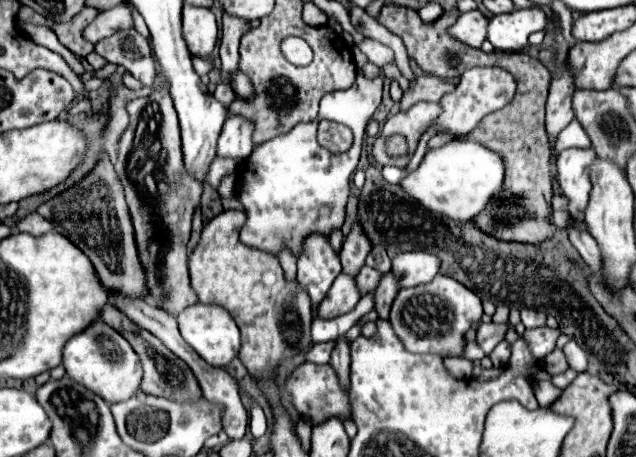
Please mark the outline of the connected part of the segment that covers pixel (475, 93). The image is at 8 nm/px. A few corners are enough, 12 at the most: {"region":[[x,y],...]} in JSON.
{"region":[[508,70],[462,74],[444,95],[438,132],[468,134],[516,92]]}

